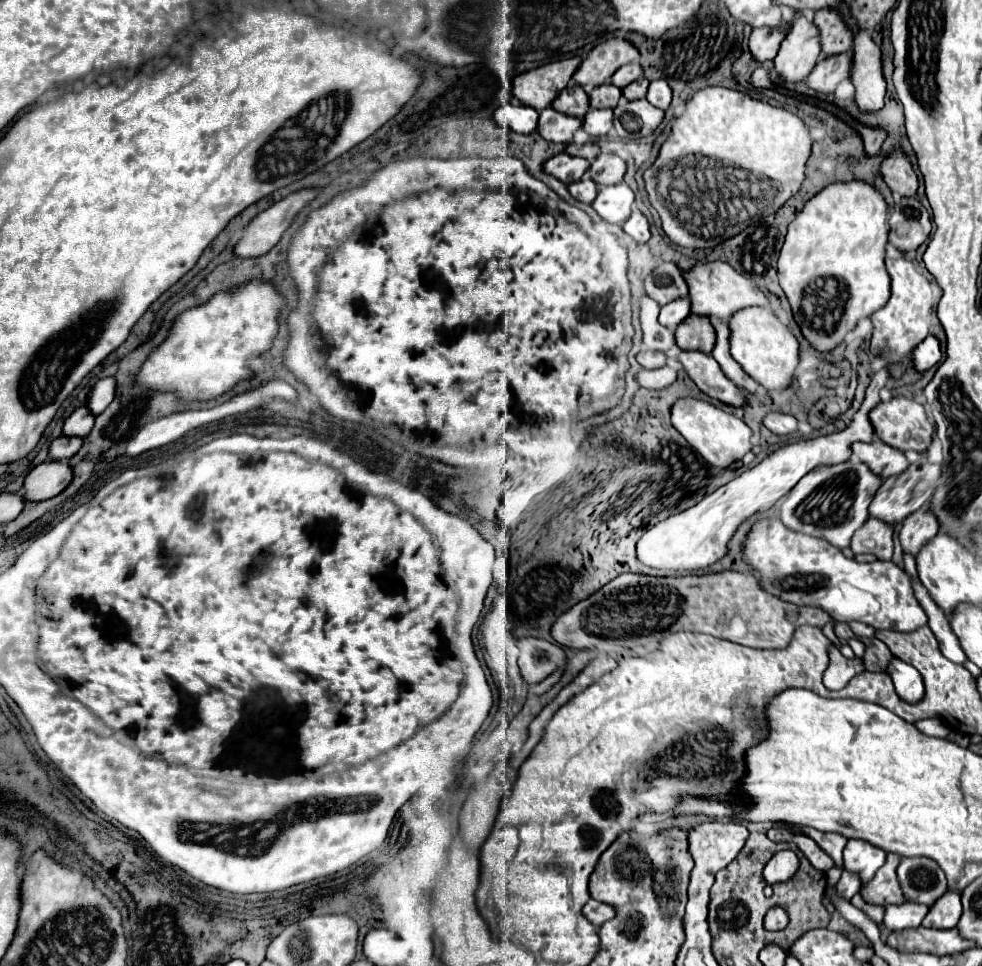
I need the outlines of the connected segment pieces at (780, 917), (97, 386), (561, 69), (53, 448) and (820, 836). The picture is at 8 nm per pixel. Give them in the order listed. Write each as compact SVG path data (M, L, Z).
M781 907L771 908L764 918L764 927L769 931L784 929L789 923L787 912Z
M103 378L103 380L97 380L89 392L89 398L87 398L87 408L93 416L99 416L113 400L115 396L115 380L113 378Z
M567 58L559 62L543 64L535 70L523 72L515 76L511 94L523 104L535 110L543 110L551 106L555 96L569 84L575 68L579 66L581 58Z
M55 438L49 446L49 458L51 460L69 460L71 456L75 456L75 452L81 448L83 440L81 438Z
M785 824L785 826L793 828L793 830L799 830L805 836L813 838L835 860L837 866L843 866L843 848L847 844L847 838L843 838L837 832L821 832L821 830L815 830L811 826L797 826L797 824Z

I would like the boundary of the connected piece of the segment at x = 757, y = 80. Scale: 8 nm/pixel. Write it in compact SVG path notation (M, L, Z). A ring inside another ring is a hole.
M757 68L753 72L753 76L749 78L749 86L755 88L755 90L759 90L759 88L773 88L773 82L769 80L769 74L767 74L765 68Z

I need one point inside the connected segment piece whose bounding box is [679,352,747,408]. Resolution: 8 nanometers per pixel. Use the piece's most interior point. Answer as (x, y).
(704, 371)

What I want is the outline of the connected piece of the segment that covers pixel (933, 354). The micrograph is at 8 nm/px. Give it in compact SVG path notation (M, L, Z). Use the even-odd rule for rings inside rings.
M927 336L923 342L919 342L913 352L911 352L913 368L917 372L925 372L931 366L935 366L941 360L941 350L939 350L939 340L935 336Z

